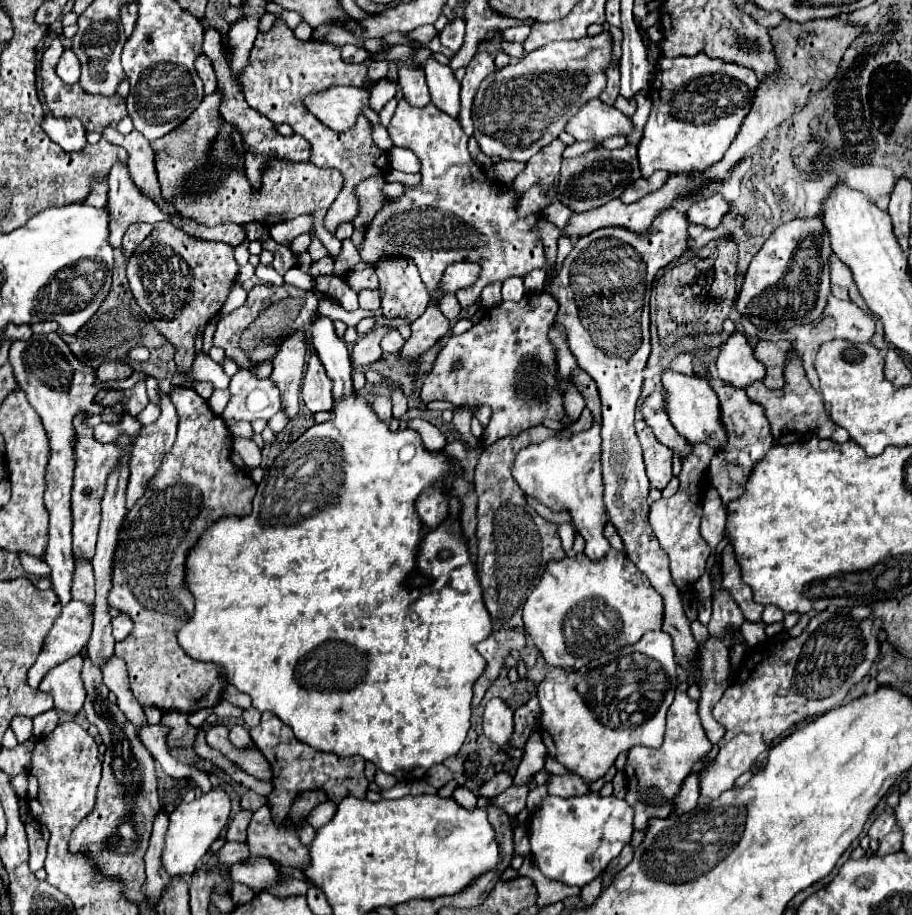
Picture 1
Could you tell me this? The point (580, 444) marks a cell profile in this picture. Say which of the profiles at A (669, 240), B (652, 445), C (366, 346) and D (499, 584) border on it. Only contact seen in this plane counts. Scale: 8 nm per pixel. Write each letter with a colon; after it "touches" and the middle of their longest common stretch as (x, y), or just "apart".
A: touches (601, 472)
B: apart
C: apart
D: touches (514, 462)

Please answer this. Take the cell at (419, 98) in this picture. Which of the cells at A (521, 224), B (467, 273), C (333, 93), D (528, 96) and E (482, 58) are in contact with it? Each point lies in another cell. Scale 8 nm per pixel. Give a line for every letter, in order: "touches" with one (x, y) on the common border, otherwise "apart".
A: touches (415, 105)
B: apart
C: apart
D: apart
E: apart

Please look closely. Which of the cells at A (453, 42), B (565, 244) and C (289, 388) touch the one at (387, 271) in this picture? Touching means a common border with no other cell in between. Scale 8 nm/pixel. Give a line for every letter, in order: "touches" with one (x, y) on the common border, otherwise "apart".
A: apart
B: apart
C: apart

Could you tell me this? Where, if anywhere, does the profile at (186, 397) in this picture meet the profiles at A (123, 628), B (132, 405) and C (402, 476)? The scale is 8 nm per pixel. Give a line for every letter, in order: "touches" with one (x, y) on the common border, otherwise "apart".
A: touches (132, 626)
B: apart
C: touches (192, 594)

